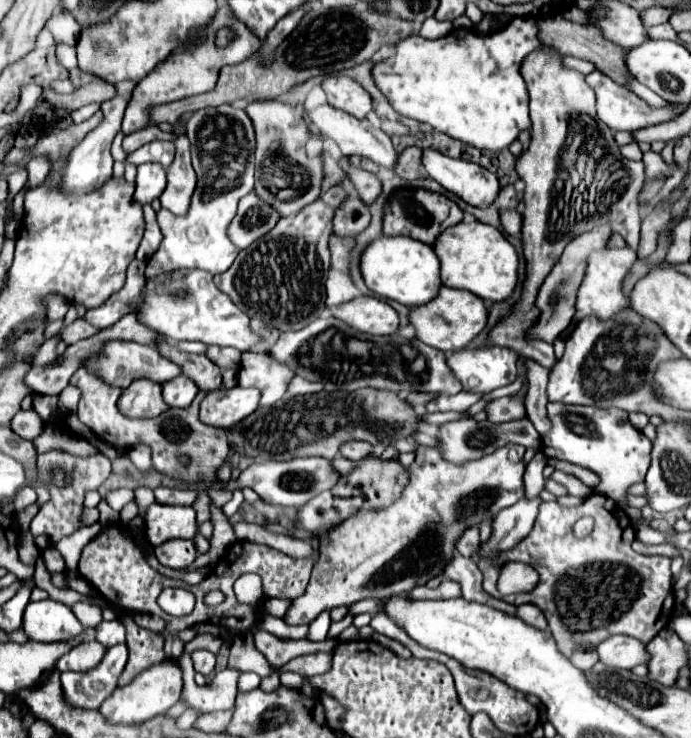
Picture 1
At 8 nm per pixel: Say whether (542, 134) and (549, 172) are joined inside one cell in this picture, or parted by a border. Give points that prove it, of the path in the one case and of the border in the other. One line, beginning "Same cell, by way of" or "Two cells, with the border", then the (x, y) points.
Same cell, by way of (547, 153)

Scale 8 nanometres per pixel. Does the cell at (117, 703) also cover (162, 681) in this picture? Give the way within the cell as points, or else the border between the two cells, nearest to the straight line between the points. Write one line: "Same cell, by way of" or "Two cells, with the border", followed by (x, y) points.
Same cell, by way of (140, 696)

